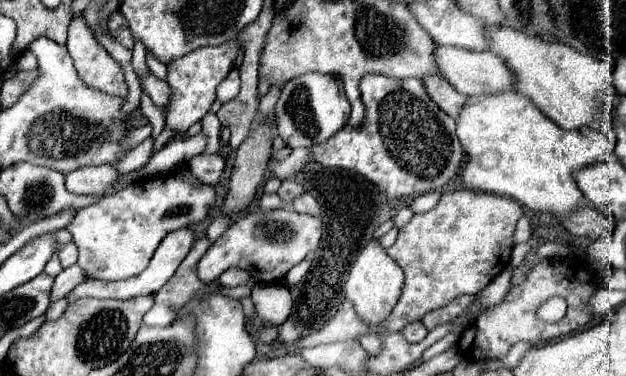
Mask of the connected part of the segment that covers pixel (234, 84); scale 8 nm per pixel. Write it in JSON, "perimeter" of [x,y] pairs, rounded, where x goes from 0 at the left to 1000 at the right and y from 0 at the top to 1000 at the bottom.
{"perimeter":[[[369,186],[366,197],[363,197],[363,207],[350,223],[350,234],[347,234],[347,266],[353,271],[353,277],[359,277],[359,271],[366,271],[369,261],[375,261],[375,250],[382,245],[382,191],[379,186]]]}

